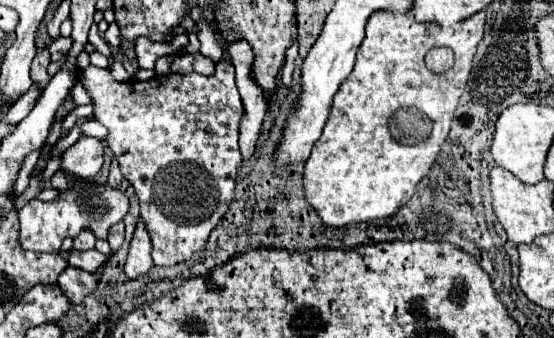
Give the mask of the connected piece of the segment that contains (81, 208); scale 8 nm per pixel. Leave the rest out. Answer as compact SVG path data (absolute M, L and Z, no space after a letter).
M76 181L76 189L62 193L58 201L44 203L38 199L32 199L28 205L24 205L20 215L20 245L22 249L34 251L34 253L58 253L62 239L76 237L82 229L92 229L98 239L106 239L108 229L122 221L124 207L128 207L126 197L118 193L116 189L100 183L86 183Z

